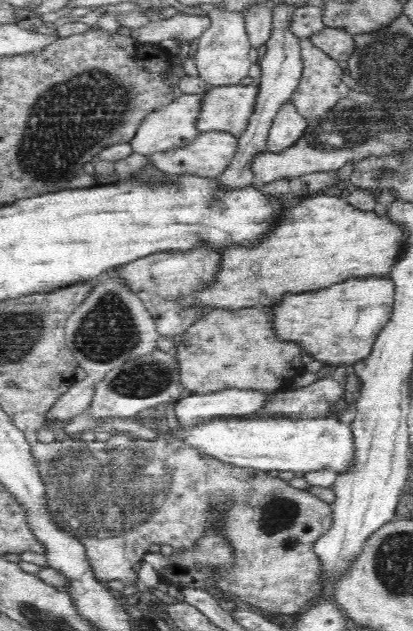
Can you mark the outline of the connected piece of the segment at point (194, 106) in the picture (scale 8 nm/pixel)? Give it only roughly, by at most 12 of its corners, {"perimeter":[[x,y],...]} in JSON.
{"perimeter":[[207,92],[183,94],[150,112],[130,140],[148,158],[200,133]]}

